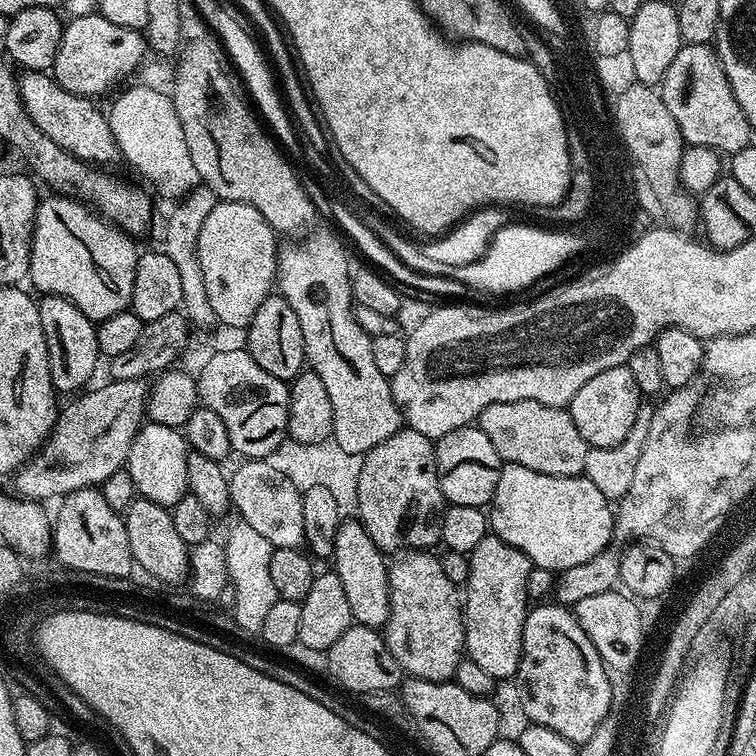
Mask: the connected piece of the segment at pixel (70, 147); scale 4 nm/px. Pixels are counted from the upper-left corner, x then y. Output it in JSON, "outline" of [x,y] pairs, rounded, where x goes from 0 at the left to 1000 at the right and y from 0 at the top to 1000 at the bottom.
{"outline":[[[33,94],[30,99],[24,106],[26,134],[34,140],[34,151],[45,156],[45,167],[50,167],[61,183],[77,188],[82,198],[112,212],[115,217],[148,220],[153,210],[160,210],[159,194],[151,188],[142,152],[131,148],[118,128],[82,119],[82,114],[77,114],[77,108],[60,97]]]}

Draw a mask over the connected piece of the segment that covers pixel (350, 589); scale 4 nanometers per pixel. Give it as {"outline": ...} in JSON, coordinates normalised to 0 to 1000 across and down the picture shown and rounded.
{"outline":[[[451,687],[447,706],[442,712],[442,733],[437,746],[447,759],[447,765],[452,765],[452,775],[458,779],[458,791],[463,796],[463,812],[467,821],[485,831],[503,833],[516,817],[515,747],[511,745],[509,731],[503,729],[495,712],[484,706],[475,687],[464,687]]]}

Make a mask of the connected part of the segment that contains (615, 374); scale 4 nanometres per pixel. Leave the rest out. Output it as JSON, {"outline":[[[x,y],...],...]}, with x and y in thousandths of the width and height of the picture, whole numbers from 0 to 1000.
{"outline":[[[819,481],[796,489],[796,495],[786,495],[786,500],[780,500],[780,505],[759,521],[750,542],[759,553],[759,563],[765,563],[765,574],[770,574],[779,593],[806,593],[817,590],[817,585],[833,574],[833,563],[839,563],[847,538],[849,521],[844,516],[844,505],[839,505],[839,495],[833,495],[829,481]]]}

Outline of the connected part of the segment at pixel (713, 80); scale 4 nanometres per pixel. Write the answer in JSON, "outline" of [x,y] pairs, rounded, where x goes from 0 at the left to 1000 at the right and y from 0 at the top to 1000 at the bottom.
{"outline":[[[905,58],[892,82],[874,103],[870,120],[876,134],[901,168],[902,183],[910,193],[934,193],[954,204],[967,204],[991,194],[997,172],[966,119],[960,93],[947,74],[946,62],[935,58]]]}

